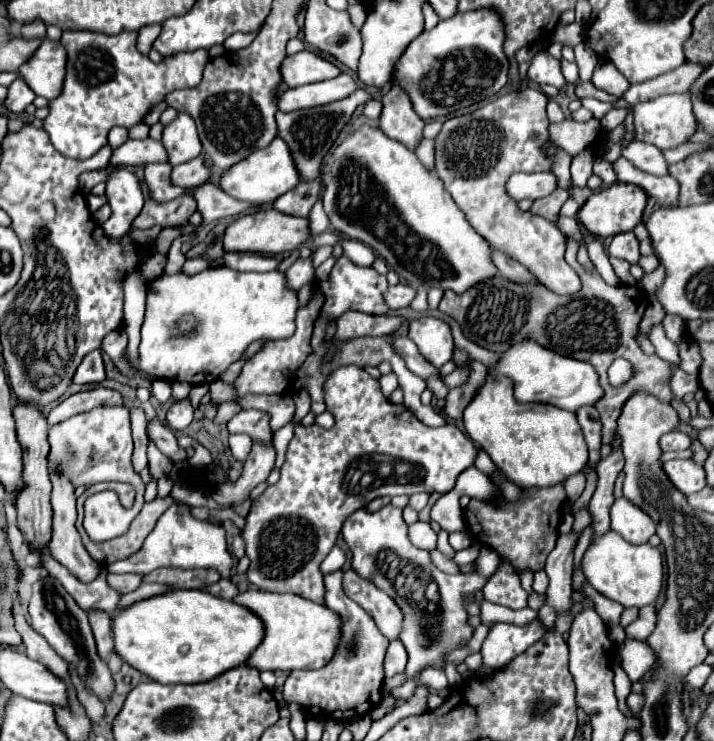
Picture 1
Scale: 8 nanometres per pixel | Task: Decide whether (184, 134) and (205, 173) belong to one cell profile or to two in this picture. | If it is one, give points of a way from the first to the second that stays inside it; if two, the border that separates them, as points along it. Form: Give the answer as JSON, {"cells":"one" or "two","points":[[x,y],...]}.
{"cells":"two","points":[[172,167],[178,166],[179,164],[183,164],[183,162],[188,162],[189,160],[196,158],[202,151]]}

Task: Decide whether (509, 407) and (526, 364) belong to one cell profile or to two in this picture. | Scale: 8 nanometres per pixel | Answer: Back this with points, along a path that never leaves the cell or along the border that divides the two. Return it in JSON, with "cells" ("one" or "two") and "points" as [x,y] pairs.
{"cells":"two","points":[[488,379],[505,377],[512,380],[514,397],[517,402],[551,404],[551,406],[557,406],[557,408],[575,413]]}

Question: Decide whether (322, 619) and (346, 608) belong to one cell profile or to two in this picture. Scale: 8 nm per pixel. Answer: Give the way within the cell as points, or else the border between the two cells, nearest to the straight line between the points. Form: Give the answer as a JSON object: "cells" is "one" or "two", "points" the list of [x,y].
{"cells":"two","points":[[331,658],[335,653],[340,638],[341,621],[339,615],[336,615],[332,610],[326,609],[324,605]]}

